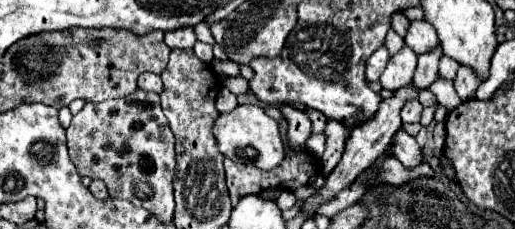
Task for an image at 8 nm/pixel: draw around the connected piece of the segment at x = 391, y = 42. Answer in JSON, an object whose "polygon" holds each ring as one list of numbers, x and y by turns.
{"polygon":[[390,29,388,35,386,35,386,43,384,43,384,47,388,49,390,55,396,55,396,53,404,47,404,39,402,39,398,33,394,33,394,31]]}

